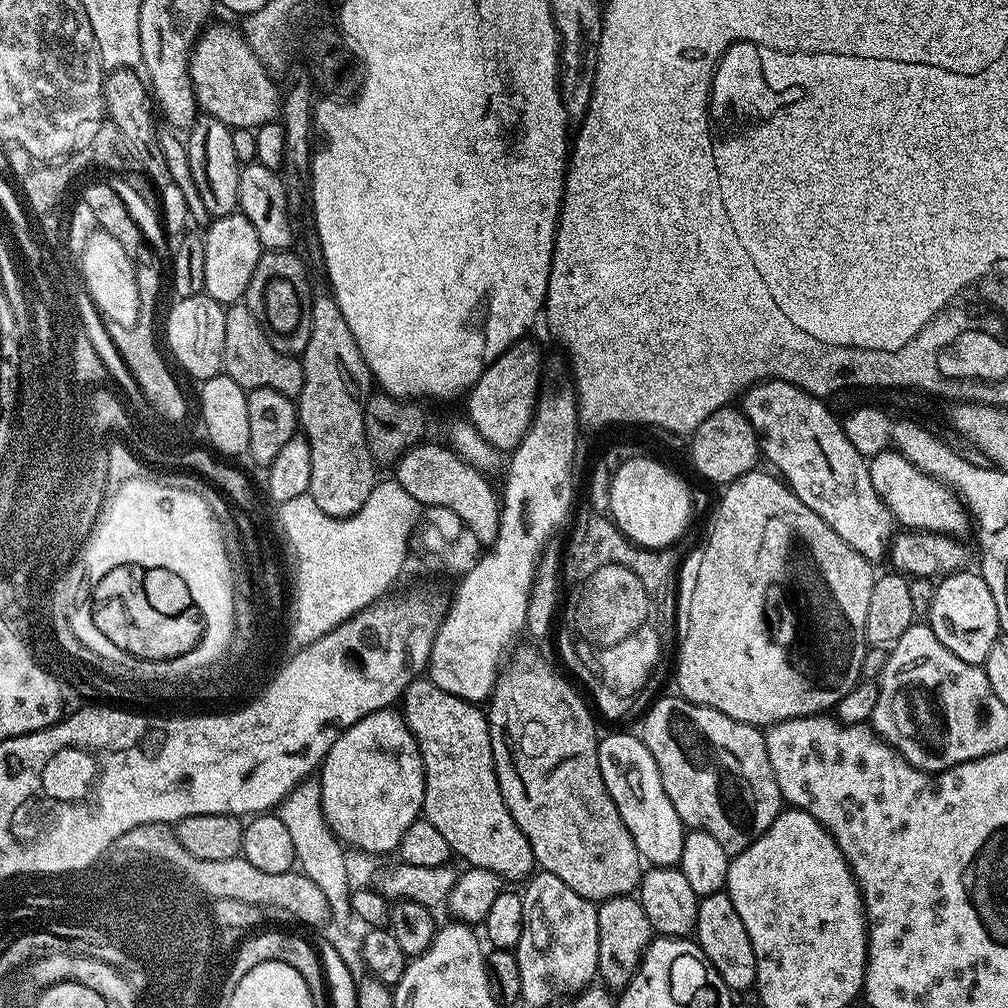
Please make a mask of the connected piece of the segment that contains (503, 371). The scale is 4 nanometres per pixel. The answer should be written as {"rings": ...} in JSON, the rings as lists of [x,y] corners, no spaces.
{"rings":[[[525,338],[516,341],[512,347],[507,348],[497,360],[486,369],[480,376],[475,386],[467,393],[468,416],[472,427],[478,430],[480,437],[489,444],[490,447],[497,450],[515,450],[520,445],[528,428],[532,425],[532,417],[536,411],[540,385],[542,383],[542,360],[540,364],[540,352],[531,344],[531,339]]]}

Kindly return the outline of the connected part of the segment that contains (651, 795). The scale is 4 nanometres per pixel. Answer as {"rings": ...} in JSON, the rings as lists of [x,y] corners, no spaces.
{"rings":[[[616,732],[613,736],[603,737],[600,740],[598,762],[606,790],[610,798],[614,798],[618,814],[622,814],[622,822],[626,822],[626,830],[630,830],[630,838],[634,838],[634,846],[638,846],[641,857],[649,865],[658,868],[679,865],[686,826],[678,818],[678,810],[674,810],[674,802],[670,802],[662,786],[658,766],[643,739],[639,735],[631,736],[628,732]]]}

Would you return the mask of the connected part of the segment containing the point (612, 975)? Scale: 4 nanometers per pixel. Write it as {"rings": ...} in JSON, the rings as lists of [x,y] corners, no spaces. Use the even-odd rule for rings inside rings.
{"rings":[[[619,896],[603,901],[597,907],[596,913],[599,979],[603,987],[609,990],[623,990],[632,983],[633,976],[640,969],[640,961],[644,958],[645,950],[654,939],[650,918],[646,918],[646,910],[642,910],[639,899],[632,896]]]}

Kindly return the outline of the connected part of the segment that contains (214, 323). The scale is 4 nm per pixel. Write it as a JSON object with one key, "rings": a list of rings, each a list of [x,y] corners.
{"rings":[[[201,294],[198,296],[186,296],[175,301],[177,304],[173,306],[172,309],[168,312],[168,348],[167,351],[171,353],[173,352],[176,355],[176,360],[181,364],[182,367],[185,368],[186,371],[189,372],[190,375],[196,379],[196,382],[203,382],[205,380],[209,380],[211,376],[221,375],[223,366],[224,366],[224,343],[226,342],[226,318],[224,317],[226,308],[223,303],[220,303],[216,300],[213,300],[207,294]]]}

